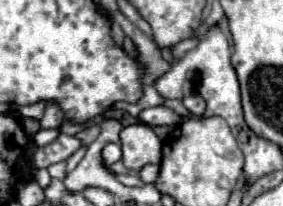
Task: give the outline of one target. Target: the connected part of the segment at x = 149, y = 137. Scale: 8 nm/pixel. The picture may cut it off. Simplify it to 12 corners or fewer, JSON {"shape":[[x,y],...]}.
{"shape":[[148,124],[124,126],[122,162],[130,170],[160,162]]}

